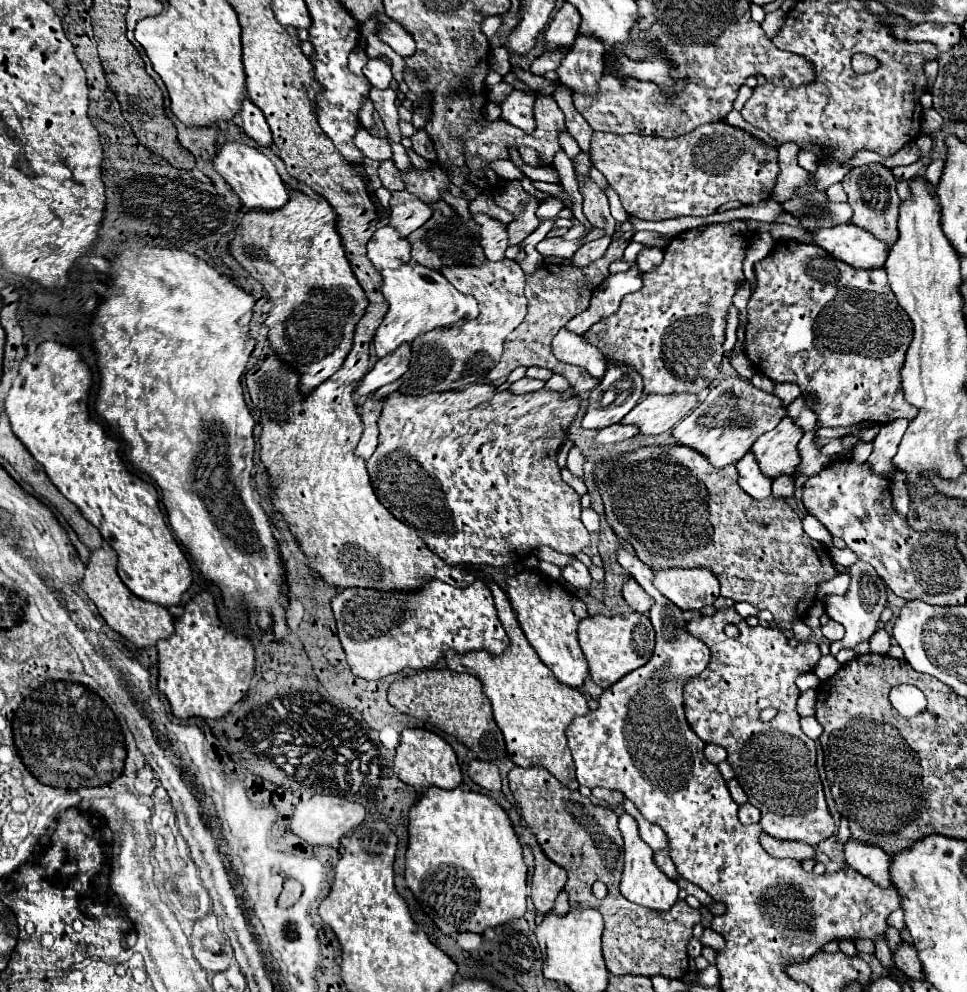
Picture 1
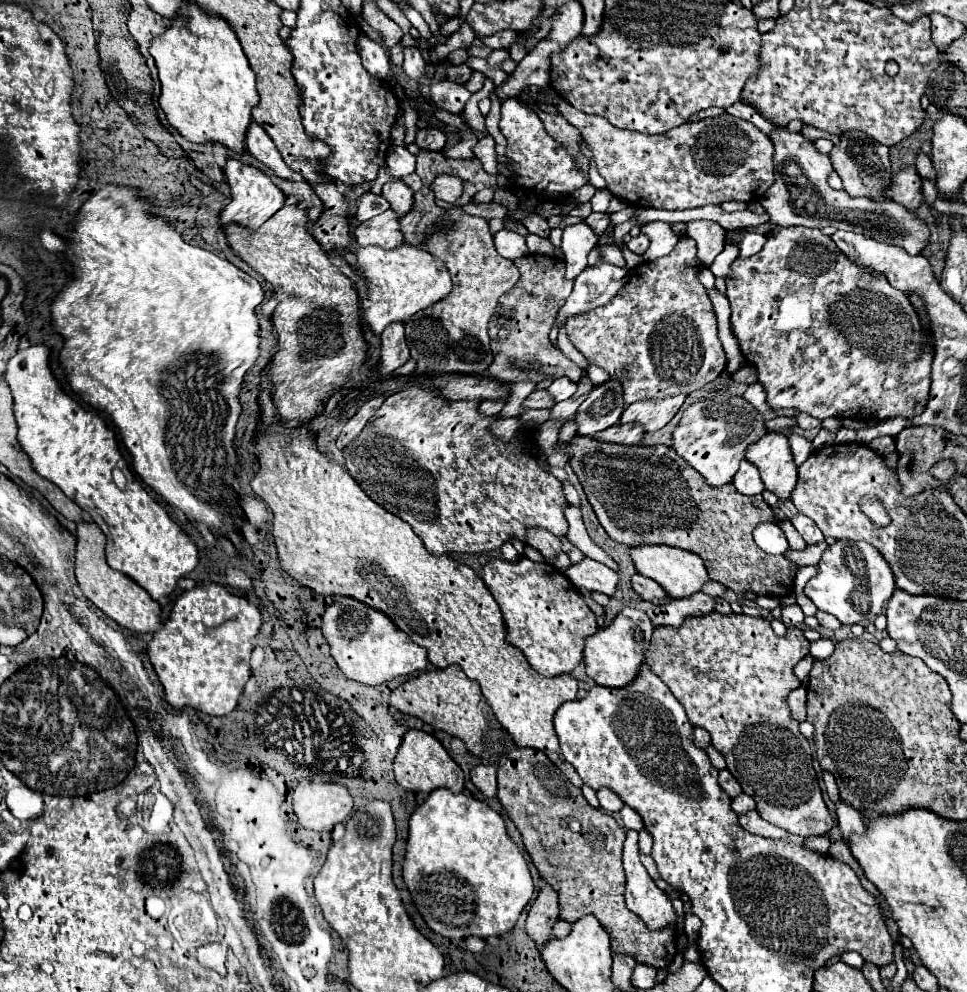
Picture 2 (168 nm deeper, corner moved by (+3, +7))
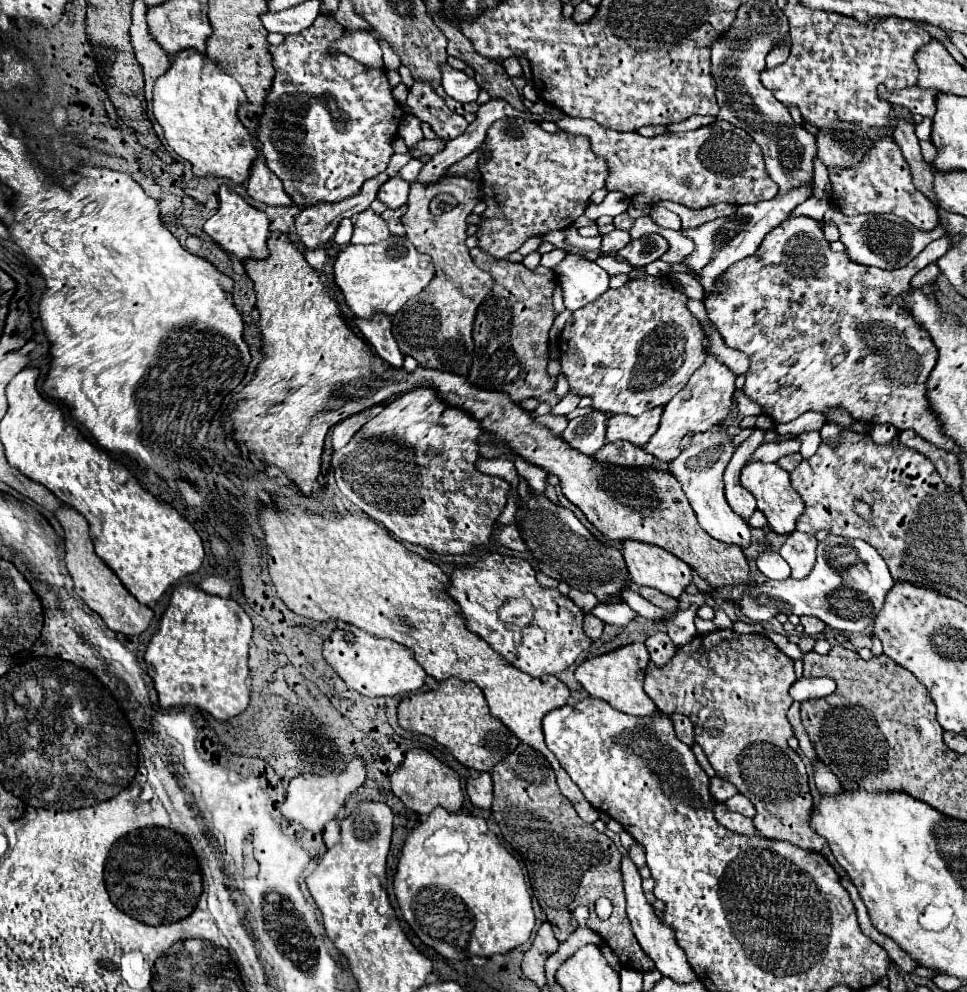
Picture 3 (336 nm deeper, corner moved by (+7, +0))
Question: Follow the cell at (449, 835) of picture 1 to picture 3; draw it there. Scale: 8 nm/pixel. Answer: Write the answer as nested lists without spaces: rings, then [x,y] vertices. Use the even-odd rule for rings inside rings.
[[[435,807],[433,813],[407,835],[393,885],[403,919],[425,945],[447,959],[461,961],[471,955],[491,957],[493,953],[507,953],[525,943],[535,927],[531,895],[517,859],[489,831],[485,819],[463,811],[451,813],[443,807]]]

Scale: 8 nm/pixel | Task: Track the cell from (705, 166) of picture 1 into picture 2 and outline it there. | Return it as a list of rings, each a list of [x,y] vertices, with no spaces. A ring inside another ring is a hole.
[[[555,100],[553,106],[587,140],[609,190],[635,208],[687,210],[727,200],[745,202],[745,196],[761,198],[775,180],[773,144],[767,134],[747,120],[721,114],[701,122],[685,122],[665,134],[647,136],[619,130],[603,116],[585,114],[565,100]]]

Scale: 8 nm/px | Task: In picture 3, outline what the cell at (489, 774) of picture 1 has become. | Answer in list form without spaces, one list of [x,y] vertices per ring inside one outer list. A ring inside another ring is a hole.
[[[477,773],[467,779],[467,795],[471,803],[479,809],[489,809],[491,799],[493,799],[493,785],[491,785],[491,775],[489,773]]]

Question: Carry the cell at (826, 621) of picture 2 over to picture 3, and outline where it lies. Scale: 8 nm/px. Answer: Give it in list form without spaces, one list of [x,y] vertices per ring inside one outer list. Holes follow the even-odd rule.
[[[801,617],[801,625],[807,635],[819,635],[825,629],[825,623],[819,621],[817,617]]]

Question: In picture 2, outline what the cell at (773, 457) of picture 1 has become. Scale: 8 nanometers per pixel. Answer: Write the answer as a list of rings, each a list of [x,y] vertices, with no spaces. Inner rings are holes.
[[[767,432],[745,456],[757,466],[765,490],[773,492],[779,500],[787,500],[797,484],[797,466],[791,456],[789,440],[783,434]]]

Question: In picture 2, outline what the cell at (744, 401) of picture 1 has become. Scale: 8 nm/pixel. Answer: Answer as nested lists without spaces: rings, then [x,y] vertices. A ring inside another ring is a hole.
[[[719,392],[713,400],[695,402],[685,410],[681,424],[673,432],[673,450],[705,478],[707,486],[725,486],[733,480],[739,462],[745,458],[747,446],[755,444],[765,432],[763,418],[749,402]]]

